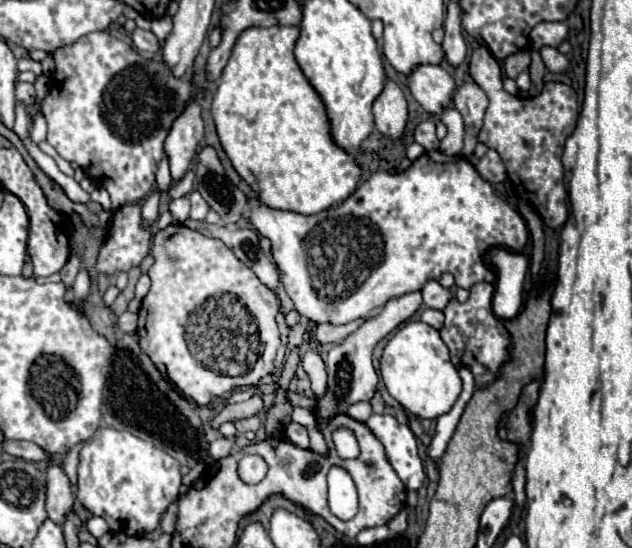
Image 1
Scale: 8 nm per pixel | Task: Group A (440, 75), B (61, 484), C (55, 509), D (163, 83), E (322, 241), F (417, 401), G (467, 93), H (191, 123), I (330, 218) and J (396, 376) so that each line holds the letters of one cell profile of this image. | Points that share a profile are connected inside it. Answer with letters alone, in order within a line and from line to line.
A
B C
D
E I
F J
G
H

